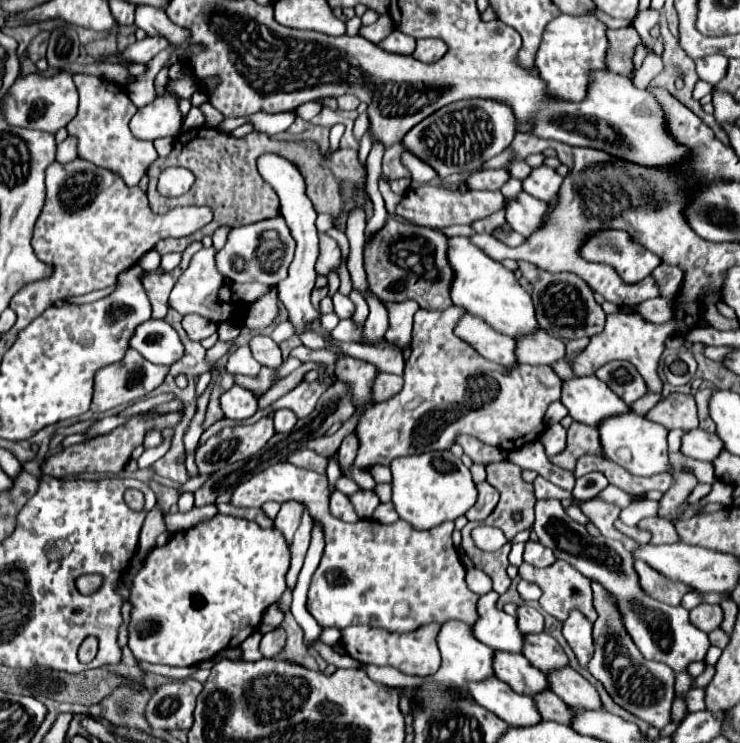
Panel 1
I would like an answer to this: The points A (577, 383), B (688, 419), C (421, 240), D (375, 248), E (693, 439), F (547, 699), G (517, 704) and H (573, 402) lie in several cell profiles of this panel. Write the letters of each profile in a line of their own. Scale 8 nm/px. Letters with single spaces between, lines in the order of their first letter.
A H
B
C D
E
F
G

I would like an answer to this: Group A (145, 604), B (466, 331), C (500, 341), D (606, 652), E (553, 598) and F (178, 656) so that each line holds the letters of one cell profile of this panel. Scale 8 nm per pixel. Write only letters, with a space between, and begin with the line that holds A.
A F
B C
D
E

